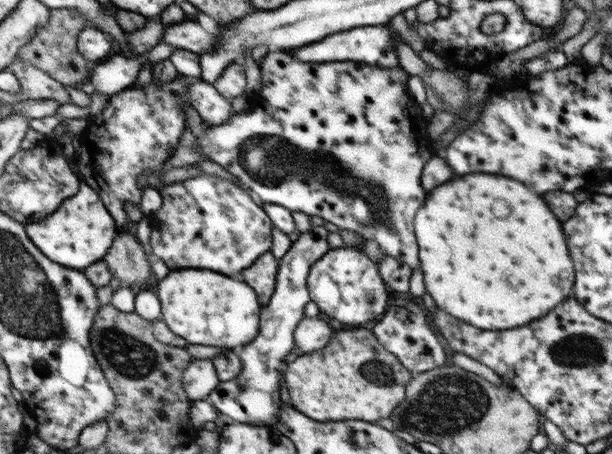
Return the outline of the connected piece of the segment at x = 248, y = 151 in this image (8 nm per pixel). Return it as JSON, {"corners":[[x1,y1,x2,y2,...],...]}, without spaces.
{"corners":[[280,50,277,52,269,51,262,59,260,64,262,89,258,92,261,97,261,106,258,109,246,109,242,113,234,113,226,123,210,126,204,136,197,138,198,143,192,149,203,157,205,156,206,159,224,167,226,171,237,177,245,187,252,189,263,202,282,205,293,213,304,212,309,216,318,215,341,229,348,229,356,235,363,236,366,241,376,241,386,255,392,255,396,261,400,261,412,269,420,269,418,243,414,237,412,221,414,221,416,211,422,207,422,203,426,199,426,193,422,191,424,189,422,187,422,170,434,153,433,144,423,121,421,106,408,91,410,75,402,67,383,69,356,61,322,63,322,65,314,65,313,62,301,63,295,61,288,54,288,52]]}

